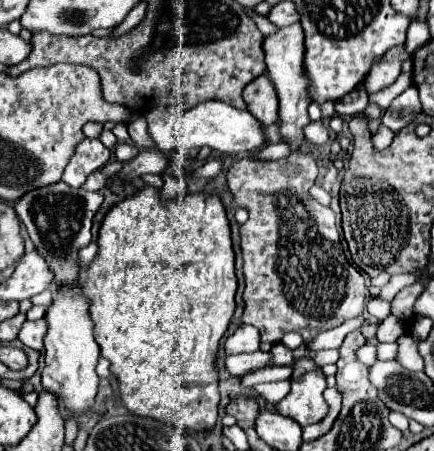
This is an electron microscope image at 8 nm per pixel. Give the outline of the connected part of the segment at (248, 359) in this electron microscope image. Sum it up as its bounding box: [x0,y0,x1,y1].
[225,352,271,376]

